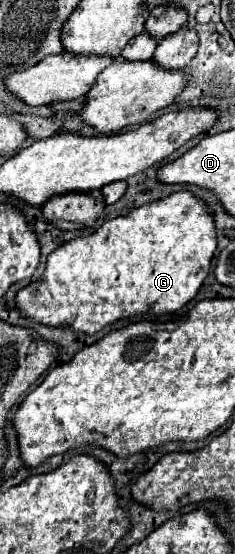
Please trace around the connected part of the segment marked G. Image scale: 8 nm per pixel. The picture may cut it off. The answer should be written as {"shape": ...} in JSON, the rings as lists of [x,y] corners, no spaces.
{"shape":[[[178,191],[164,199],[144,203],[132,209],[128,215],[106,221],[92,235],[76,237],[60,245],[54,253],[50,253],[42,277],[18,291],[16,305],[26,317],[32,317],[38,323],[58,327],[70,325],[72,329],[88,335],[98,333],[118,319],[138,313],[172,313],[196,297],[198,289],[208,277],[216,245],[218,239],[214,213],[210,213],[208,203],[194,197],[190,191]]]}

